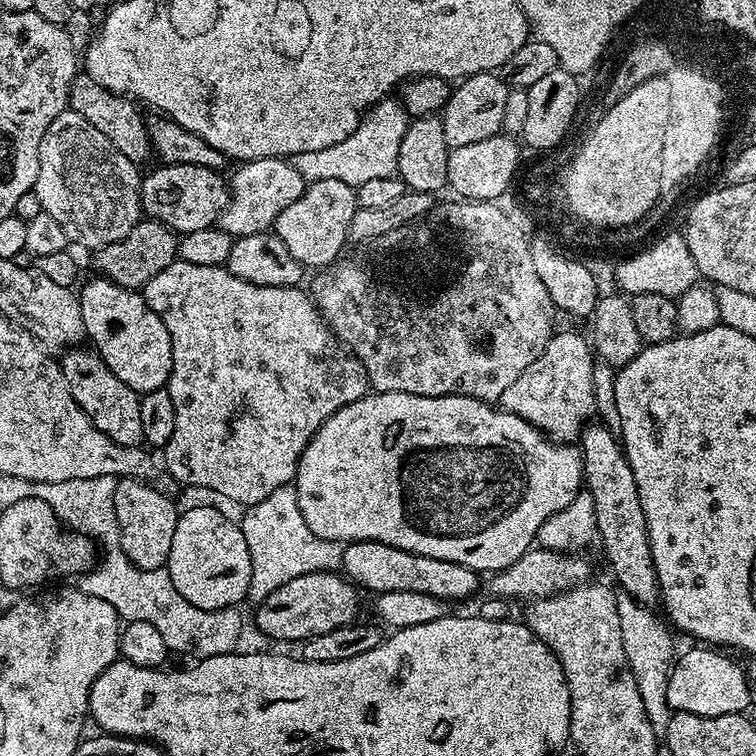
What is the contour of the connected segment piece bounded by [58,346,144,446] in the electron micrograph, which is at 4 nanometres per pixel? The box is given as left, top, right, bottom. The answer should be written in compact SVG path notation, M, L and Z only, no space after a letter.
M73 346L59 357L58 363L64 372L66 386L70 386L70 394L74 394L74 402L78 402L81 410L88 415L90 422L106 438L118 442L122 446L134 446L144 439L142 434L142 410L140 409L141 393L130 390L110 366L96 351L88 346Z

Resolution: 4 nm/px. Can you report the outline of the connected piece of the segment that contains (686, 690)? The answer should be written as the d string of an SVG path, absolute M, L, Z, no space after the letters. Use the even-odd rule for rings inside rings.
M696 646L689 652L682 651L675 657L670 674L666 698L672 710L689 712L699 716L743 713L744 707L752 700L752 692L747 671L739 668L723 651L712 646Z

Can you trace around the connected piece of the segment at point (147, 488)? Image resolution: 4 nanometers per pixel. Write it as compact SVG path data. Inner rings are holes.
M121 477L115 486L114 514L116 532L119 534L119 547L126 558L139 569L154 570L167 565L170 545L174 538L174 528L179 516L169 495L160 492L155 485L143 480Z

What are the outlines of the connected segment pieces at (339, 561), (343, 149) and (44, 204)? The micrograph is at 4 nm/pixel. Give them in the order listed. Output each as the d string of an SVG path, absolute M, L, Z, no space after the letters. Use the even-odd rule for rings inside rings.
M292 484L274 490L245 512L248 513L239 517L238 523L250 550L252 573L247 594L249 601L265 600L275 588L290 582L290 578L311 572L331 572L343 565L344 544L339 540L318 538L318 534L306 526L306 518L302 518L302 510L298 510L296 490Z
M385 98L368 109L354 134L350 134L350 138L342 138L342 142L326 146L326 150L310 150L306 154L291 157L292 165L308 182L338 178L338 182L359 186L372 181L373 178L395 176L398 146L402 146L402 134L406 134L409 123L410 117L404 111L401 101L396 98Z
M66 110L62 114L58 114L58 118L54 118L54 122L50 122L50 130L46 130L46 134L42 138L35 191L41 202L42 212L50 214L50 218L54 218L62 225L62 230L66 230L69 241L73 245L81 244L84 248L95 250L102 246L110 246L112 242L124 240L126 234L130 234L130 230L134 230L134 226L142 218L142 209L140 207L140 182L142 176L141 173L136 172L139 172L137 165L132 164L130 158L126 158L126 154L122 154L122 150L118 150L118 146L114 146L114 142L110 142L110 138L106 138L106 134L102 134L102 130L94 130L94 126L90 126L90 122L86 122L86 118L82 118L82 114Z

